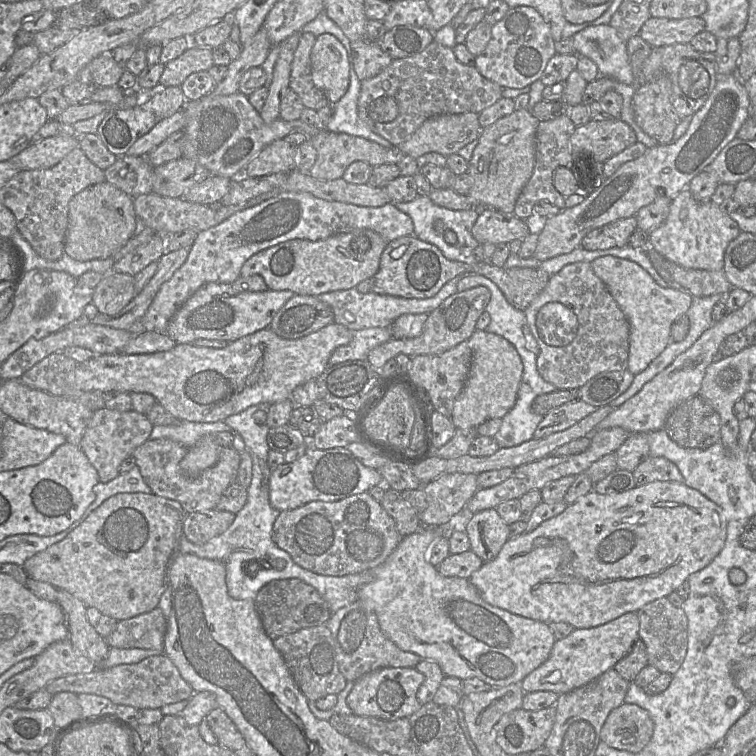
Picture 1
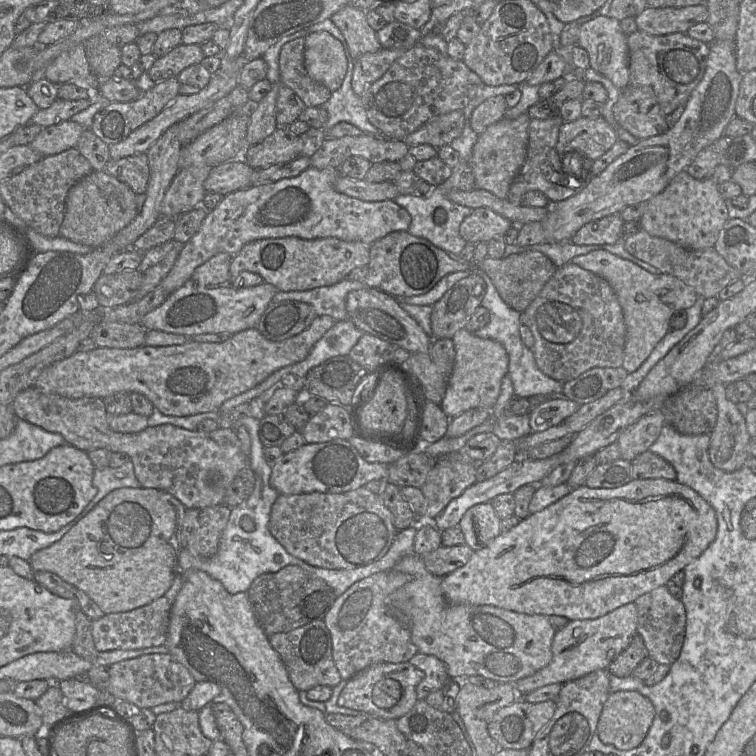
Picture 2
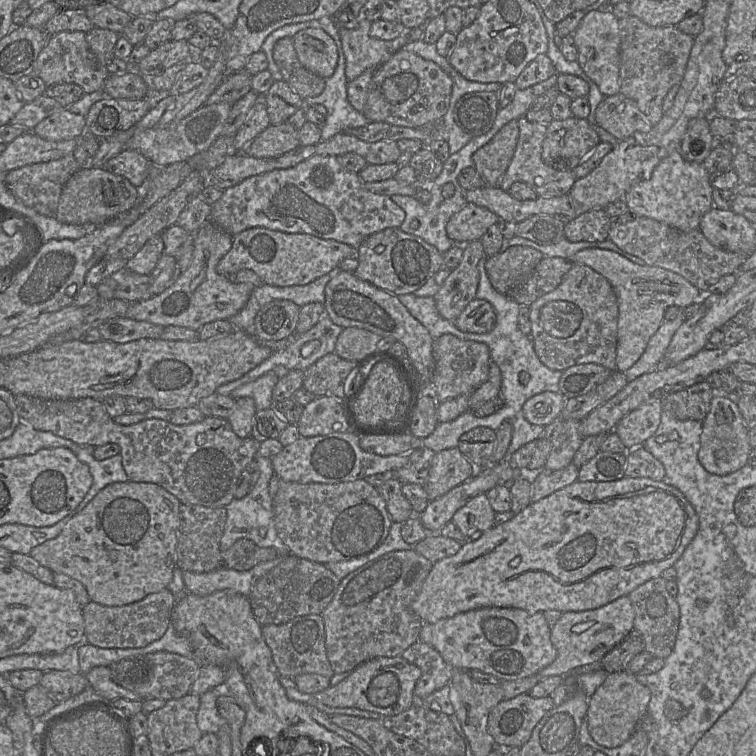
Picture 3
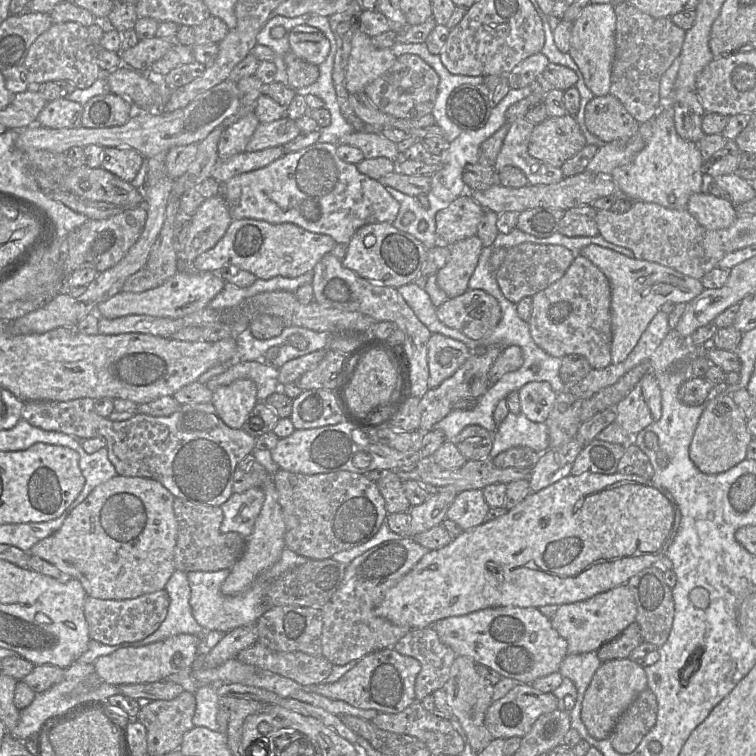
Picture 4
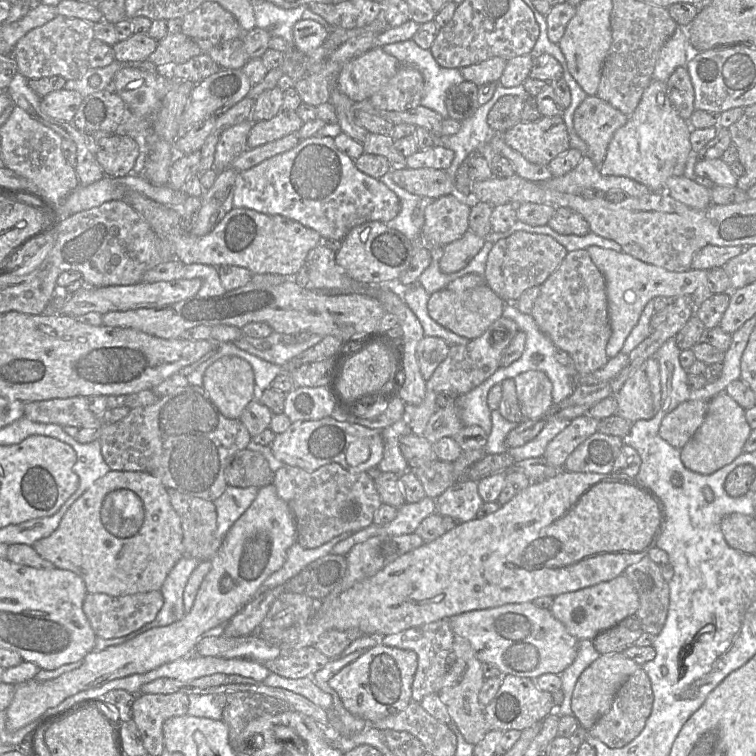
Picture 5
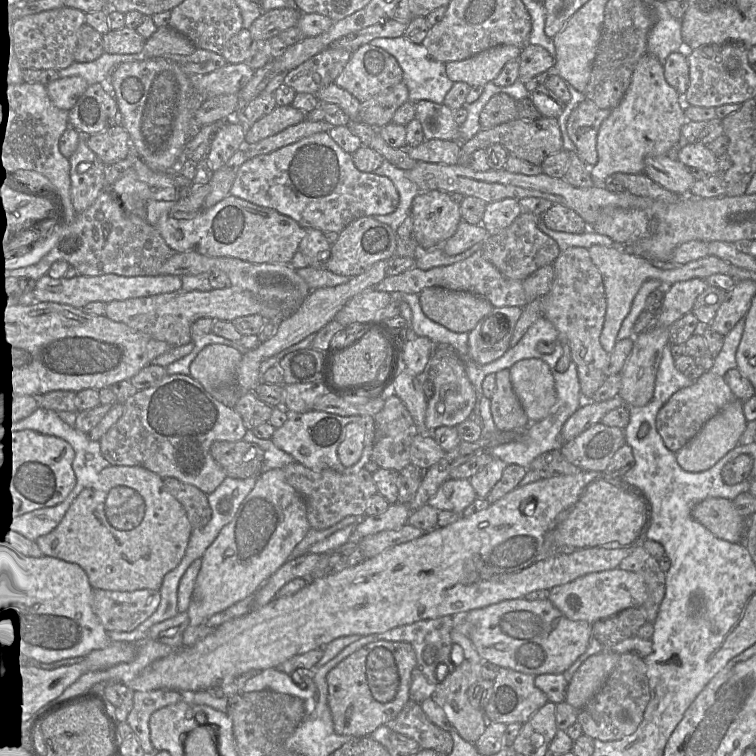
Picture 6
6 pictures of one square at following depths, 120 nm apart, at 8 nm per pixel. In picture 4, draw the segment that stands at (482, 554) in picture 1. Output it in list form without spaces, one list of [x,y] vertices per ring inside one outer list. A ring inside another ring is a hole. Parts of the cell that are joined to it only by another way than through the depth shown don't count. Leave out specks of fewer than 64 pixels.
[[[481,489],[464,490],[456,494],[446,518],[457,523],[463,530],[468,530],[484,523],[489,509]]]

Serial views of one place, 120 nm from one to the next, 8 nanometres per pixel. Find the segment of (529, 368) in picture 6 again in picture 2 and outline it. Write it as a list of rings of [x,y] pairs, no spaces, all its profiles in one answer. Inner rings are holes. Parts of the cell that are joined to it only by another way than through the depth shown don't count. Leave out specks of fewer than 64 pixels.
[[[562,395],[550,396],[548,400],[540,404],[529,416],[532,432],[545,431],[558,425],[574,414],[579,406],[576,402]]]

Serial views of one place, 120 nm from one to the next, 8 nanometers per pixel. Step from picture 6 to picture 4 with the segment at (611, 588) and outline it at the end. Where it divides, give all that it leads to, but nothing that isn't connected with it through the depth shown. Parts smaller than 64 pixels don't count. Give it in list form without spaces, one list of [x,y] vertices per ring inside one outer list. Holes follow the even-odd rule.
[[[620,585],[593,597],[558,607],[551,619],[553,628],[567,641],[568,654],[597,652],[605,643],[616,638],[636,621],[637,605],[628,585]]]

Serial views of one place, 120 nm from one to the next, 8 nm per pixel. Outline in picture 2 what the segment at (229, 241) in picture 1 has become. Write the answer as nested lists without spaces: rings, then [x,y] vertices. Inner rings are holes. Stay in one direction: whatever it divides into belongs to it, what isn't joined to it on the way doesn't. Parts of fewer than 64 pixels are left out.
[[[310,166],[296,177],[284,178],[273,183],[251,185],[225,195],[217,207],[210,210],[198,232],[182,245],[180,254],[161,287],[169,294],[183,286],[197,267],[218,253],[236,256],[249,242],[266,238],[298,237],[302,239],[338,238],[344,241],[360,241],[372,244],[395,231],[407,231],[411,216],[394,200],[368,202],[347,196],[335,189],[339,169],[317,169]]]

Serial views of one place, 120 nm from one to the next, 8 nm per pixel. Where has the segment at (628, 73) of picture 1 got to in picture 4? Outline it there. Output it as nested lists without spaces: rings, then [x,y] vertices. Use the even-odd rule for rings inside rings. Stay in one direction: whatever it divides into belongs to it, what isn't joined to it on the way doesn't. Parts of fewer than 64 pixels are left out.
[[[589,3],[573,22],[568,54],[581,71],[584,82],[595,97],[610,92],[611,71],[615,54],[616,14],[611,3]]]

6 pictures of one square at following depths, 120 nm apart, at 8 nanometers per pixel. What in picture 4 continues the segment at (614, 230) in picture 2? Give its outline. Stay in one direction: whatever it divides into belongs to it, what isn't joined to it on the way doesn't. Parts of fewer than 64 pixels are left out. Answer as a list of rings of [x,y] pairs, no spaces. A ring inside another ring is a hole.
[[[590,205],[568,209],[559,223],[558,232],[567,237],[594,237],[599,235],[597,210]]]

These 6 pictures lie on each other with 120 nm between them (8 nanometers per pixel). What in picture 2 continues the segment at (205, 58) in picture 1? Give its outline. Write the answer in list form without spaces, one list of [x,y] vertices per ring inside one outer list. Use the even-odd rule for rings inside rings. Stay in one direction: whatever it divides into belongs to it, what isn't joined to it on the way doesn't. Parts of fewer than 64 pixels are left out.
[[[182,43],[168,54],[156,58],[147,74],[154,83],[178,77],[185,68],[202,63],[204,57],[200,45]]]

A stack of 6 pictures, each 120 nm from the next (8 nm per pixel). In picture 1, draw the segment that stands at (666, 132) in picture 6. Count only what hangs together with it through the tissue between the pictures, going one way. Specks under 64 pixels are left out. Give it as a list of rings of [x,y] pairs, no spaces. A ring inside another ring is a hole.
[[[686,188],[671,201],[666,220],[649,233],[650,247],[685,268],[723,271],[725,250],[741,233],[738,224],[714,201],[698,202]]]

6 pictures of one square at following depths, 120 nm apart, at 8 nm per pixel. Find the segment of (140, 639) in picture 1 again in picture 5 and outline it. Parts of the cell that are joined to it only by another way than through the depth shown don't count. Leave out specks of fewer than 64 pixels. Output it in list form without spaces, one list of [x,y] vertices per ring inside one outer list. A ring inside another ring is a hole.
[[[159,590],[125,596],[87,593],[83,603],[83,611],[96,636],[111,639],[126,636],[152,622],[161,610],[163,603],[164,597]]]

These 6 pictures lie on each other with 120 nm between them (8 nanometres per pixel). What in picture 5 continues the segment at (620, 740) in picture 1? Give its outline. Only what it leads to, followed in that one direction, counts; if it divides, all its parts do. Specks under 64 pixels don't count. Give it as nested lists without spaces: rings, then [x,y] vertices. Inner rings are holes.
[[[624,652],[601,654],[590,664],[579,676],[571,698],[573,715],[580,725],[589,730],[602,715],[608,712],[618,689],[639,667]]]

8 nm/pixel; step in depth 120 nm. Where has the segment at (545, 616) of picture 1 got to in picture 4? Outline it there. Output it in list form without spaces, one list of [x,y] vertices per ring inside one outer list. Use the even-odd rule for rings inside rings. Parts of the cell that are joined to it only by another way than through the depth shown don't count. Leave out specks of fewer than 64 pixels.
[[[599,473],[569,475],[540,491],[531,492],[523,501],[508,510],[506,514],[464,530],[459,536],[453,538],[447,546],[437,550],[429,550],[409,573],[386,592],[382,601],[374,608],[374,614],[386,618],[395,625],[419,629],[429,627],[436,621],[447,617],[466,615],[486,608],[505,606],[539,608],[545,605],[560,606],[587,600],[596,594],[626,584],[631,577],[643,569],[653,566],[657,560],[665,557],[677,534],[680,522],[681,512],[673,496],[651,479],[620,473],[613,475]]]

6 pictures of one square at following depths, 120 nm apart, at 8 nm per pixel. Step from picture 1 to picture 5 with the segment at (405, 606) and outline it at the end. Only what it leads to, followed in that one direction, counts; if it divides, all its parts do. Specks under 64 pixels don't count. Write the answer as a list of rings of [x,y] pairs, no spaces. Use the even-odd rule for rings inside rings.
[[[532,602],[510,603],[464,612],[450,617],[448,621],[456,636],[469,641],[478,660],[496,666],[502,675],[510,674],[533,680],[546,673],[560,675],[574,662],[577,655],[579,640],[567,631],[564,624],[557,620],[549,609],[540,608]]]

